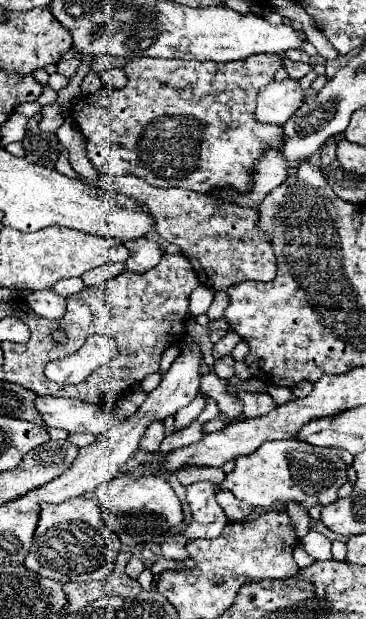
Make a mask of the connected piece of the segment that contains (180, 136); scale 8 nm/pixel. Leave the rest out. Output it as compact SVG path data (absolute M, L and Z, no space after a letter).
M260 54L228 64L136 58L122 68L128 78L124 88L102 88L92 96L80 98L72 118L86 138L86 154L100 174L134 174L158 188L186 188L200 194L228 188L244 194L252 192L254 164L270 146L284 146L282 124L262 124L254 116L258 90L274 80L278 68L282 68L278 54Z

